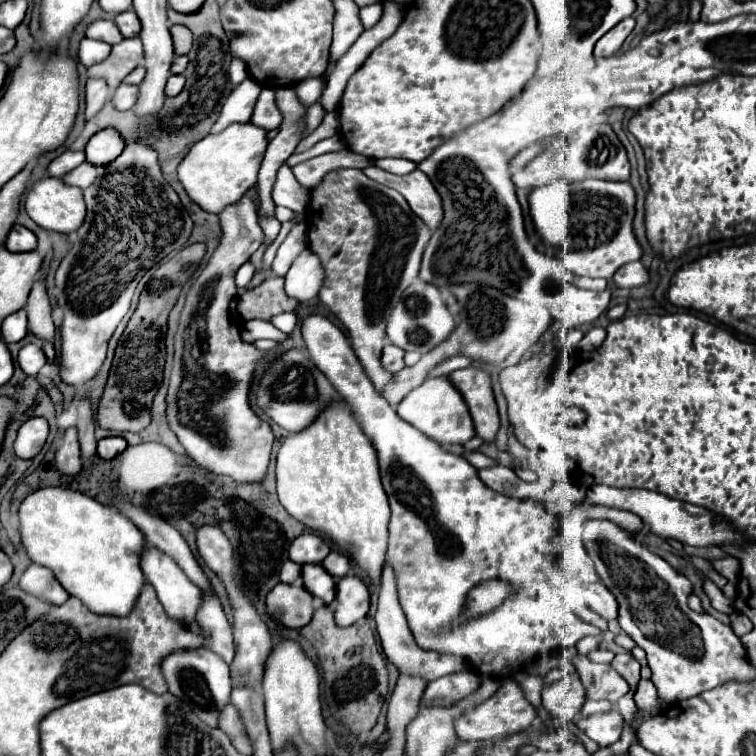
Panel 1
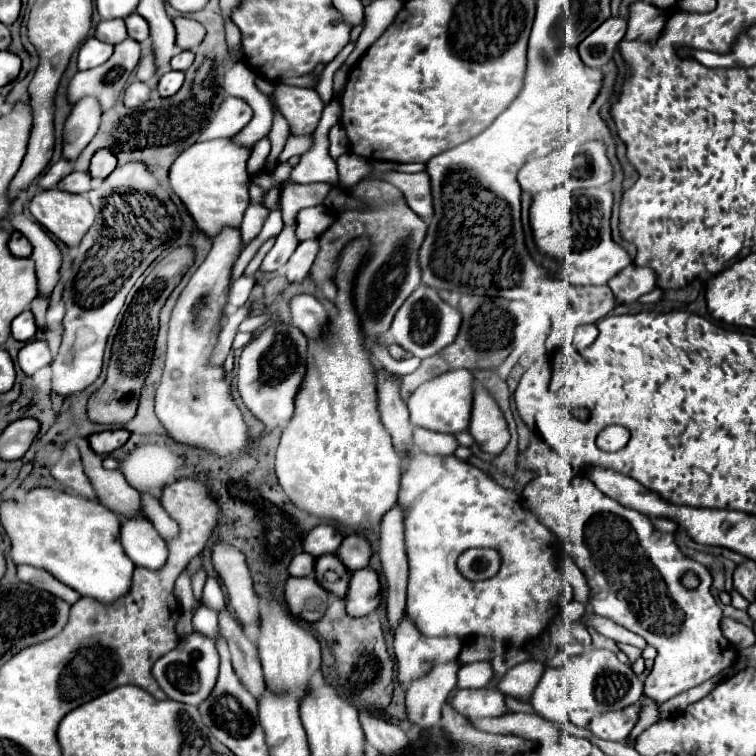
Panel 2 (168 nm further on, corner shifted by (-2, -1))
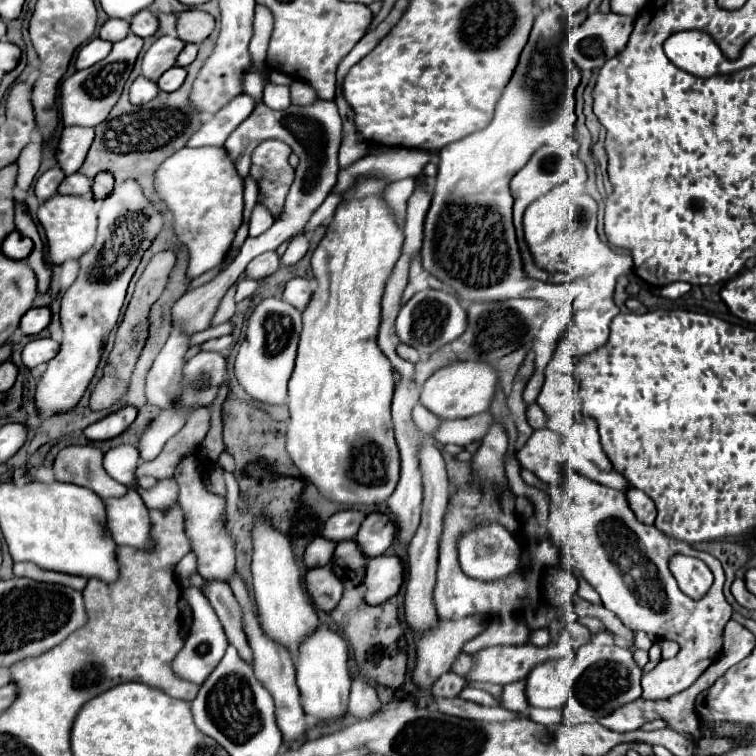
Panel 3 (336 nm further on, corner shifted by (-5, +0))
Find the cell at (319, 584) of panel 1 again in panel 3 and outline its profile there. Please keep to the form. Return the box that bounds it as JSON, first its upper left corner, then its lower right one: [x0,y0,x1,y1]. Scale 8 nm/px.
[333,541,365,585]

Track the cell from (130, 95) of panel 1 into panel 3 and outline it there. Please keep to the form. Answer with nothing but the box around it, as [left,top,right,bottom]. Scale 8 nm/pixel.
[129,77,159,105]

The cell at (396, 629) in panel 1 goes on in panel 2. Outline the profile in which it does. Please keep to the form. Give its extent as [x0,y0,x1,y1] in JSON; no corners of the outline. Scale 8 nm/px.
[380,502,408,630]

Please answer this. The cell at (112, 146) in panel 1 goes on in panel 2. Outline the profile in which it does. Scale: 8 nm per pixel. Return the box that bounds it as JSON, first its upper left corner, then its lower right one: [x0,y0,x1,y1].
[90,150,116,178]

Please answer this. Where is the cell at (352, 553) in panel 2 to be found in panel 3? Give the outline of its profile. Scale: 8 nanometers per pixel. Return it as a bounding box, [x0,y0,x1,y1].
[355,513,395,559]

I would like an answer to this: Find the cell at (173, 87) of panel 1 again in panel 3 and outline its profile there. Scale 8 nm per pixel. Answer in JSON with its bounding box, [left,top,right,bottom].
[157,67,187,93]

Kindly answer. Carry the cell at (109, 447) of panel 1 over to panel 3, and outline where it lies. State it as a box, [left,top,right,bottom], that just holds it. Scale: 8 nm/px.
[85,407,137,441]

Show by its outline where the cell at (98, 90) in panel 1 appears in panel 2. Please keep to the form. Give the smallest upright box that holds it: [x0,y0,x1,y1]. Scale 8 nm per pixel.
[64,98,100,160]

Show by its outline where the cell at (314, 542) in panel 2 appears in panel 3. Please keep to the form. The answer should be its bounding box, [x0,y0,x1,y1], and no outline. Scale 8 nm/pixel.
[321,511,365,543]

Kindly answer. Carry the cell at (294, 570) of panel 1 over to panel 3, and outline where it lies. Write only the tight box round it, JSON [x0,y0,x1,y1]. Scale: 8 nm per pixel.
[303,537,335,569]

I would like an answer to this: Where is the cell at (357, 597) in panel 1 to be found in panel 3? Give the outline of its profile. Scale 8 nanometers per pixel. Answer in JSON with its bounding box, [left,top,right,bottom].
[363,557,403,605]

